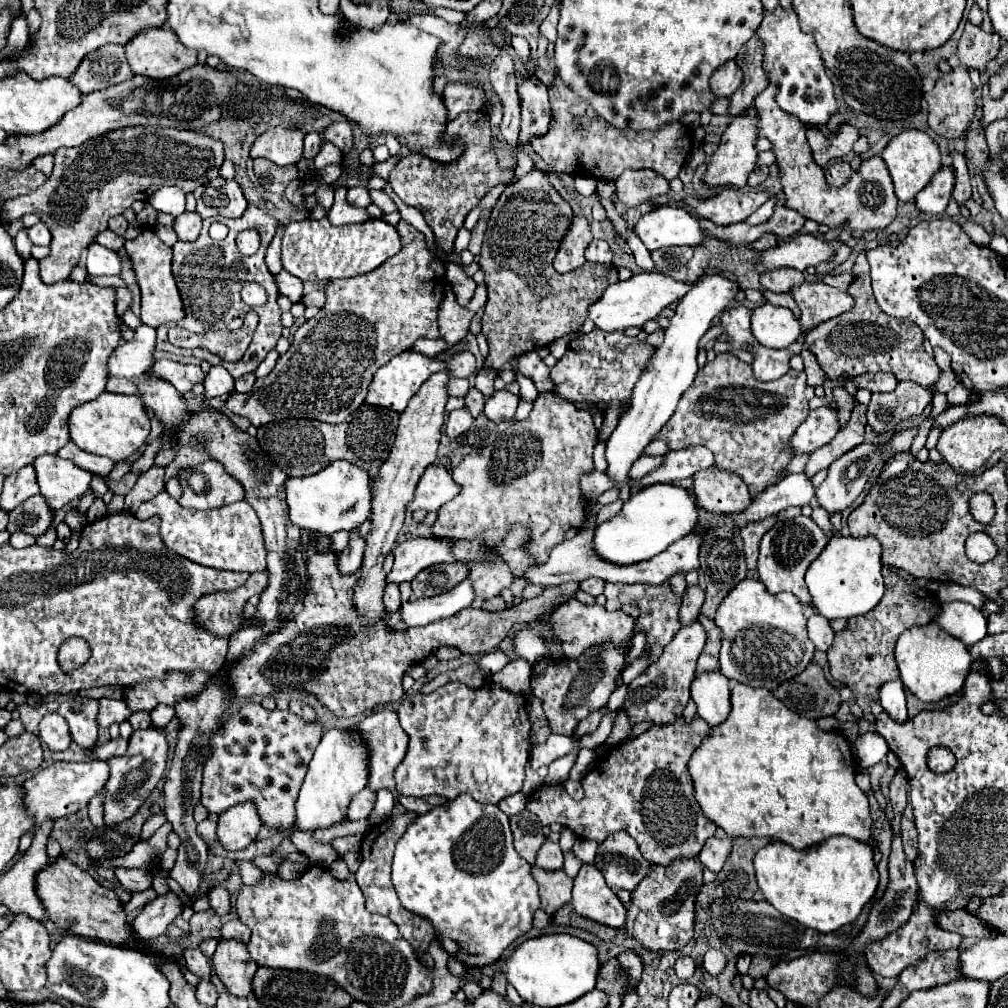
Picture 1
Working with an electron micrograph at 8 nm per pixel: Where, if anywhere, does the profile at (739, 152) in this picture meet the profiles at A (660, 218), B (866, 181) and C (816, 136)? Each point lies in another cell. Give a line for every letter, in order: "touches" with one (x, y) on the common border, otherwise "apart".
A: apart
B: touches (759, 121)
C: apart

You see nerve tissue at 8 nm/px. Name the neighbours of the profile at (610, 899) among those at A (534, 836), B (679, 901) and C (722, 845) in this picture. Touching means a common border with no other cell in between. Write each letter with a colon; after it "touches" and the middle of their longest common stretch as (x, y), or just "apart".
A: apart
B: touches (625, 916)
C: apart

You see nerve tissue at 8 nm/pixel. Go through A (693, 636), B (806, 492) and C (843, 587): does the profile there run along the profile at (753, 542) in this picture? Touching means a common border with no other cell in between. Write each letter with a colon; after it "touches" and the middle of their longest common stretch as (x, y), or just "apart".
A: apart
B: touches (759, 520)
C: apart

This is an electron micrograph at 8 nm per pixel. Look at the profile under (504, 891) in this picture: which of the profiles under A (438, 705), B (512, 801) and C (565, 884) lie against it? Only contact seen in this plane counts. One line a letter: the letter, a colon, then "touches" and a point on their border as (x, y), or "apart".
A: touches (473, 799)
B: touches (502, 811)
C: touches (537, 885)

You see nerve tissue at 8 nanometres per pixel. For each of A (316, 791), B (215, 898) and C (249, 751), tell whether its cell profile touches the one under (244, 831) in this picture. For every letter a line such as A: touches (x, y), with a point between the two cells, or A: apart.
A: apart
B: apart
C: touches (243, 802)

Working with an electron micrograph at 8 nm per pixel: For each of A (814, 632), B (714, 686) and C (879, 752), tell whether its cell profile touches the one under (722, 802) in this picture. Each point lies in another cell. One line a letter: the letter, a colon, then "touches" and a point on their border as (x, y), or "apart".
A: apart
B: touches (730, 706)
C: touches (854, 756)

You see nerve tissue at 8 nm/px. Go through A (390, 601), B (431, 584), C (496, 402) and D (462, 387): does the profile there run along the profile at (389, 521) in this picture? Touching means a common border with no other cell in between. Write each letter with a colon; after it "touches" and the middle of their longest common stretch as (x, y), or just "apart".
A: touches (382, 598)
B: apart
C: apart
D: touches (447, 387)

